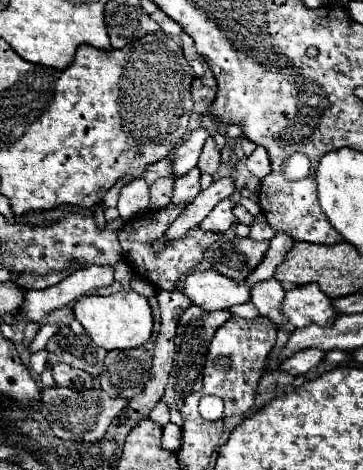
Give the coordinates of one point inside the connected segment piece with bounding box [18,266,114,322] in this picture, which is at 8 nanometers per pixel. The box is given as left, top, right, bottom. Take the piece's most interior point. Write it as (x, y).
(38, 304)

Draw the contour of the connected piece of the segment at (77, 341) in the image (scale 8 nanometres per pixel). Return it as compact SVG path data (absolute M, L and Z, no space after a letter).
M62 326L46 344L48 366L64 362L72 368L82 368L92 376L102 372L106 350L96 346L88 334L76 336L68 326Z

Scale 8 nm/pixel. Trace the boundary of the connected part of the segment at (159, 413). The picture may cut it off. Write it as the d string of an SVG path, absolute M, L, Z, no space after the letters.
M158 402L154 406L154 410L150 412L150 418L152 418L152 422L156 422L160 426L166 426L170 422L170 408L164 402Z

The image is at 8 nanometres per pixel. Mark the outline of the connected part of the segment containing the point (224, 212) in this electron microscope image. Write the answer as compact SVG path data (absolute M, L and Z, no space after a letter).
M222 200L214 206L214 210L198 224L202 230L206 232L216 232L222 234L226 232L230 226L234 224L234 214L232 214L232 202L230 200Z

